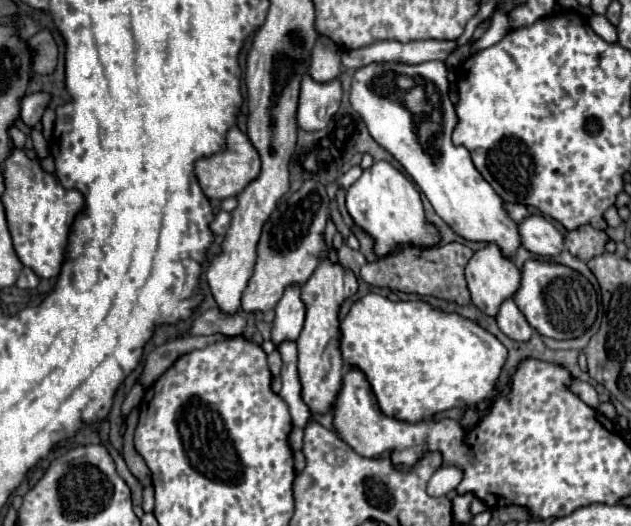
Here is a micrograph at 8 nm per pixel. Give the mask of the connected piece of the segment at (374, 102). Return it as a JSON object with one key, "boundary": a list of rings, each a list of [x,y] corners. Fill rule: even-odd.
{"boundary":[[[444,62],[422,64],[368,64],[356,70],[350,88],[350,104],[362,116],[370,136],[386,148],[412,176],[412,180],[426,194],[436,214],[464,240],[498,244],[504,256],[514,258],[522,246],[518,224],[508,216],[502,198],[490,188],[470,160],[470,152],[452,142],[452,130],[456,126],[454,104],[448,98],[448,80]]]}

